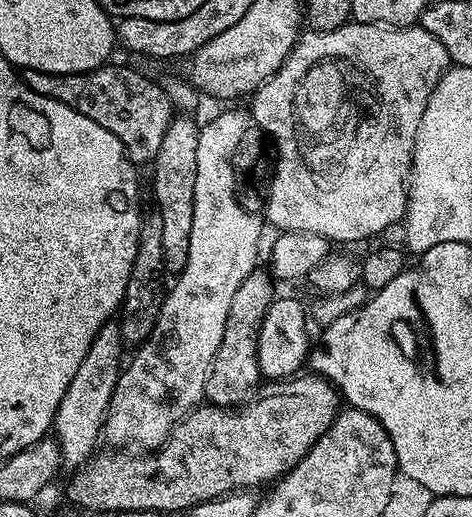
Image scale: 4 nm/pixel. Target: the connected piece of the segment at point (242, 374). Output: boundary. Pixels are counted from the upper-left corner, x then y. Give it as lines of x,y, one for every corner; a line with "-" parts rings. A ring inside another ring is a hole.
261,267
254,269
251,275
247,275
247,279
243,279
243,283
239,283
227,311
227,327
223,331
223,340
219,342
219,351
215,351
215,359
211,363
204,395
208,404
237,407
258,388
257,381
260,382
262,376
257,362
257,344
263,319
270,303
275,300
273,285
275,286
274,278

